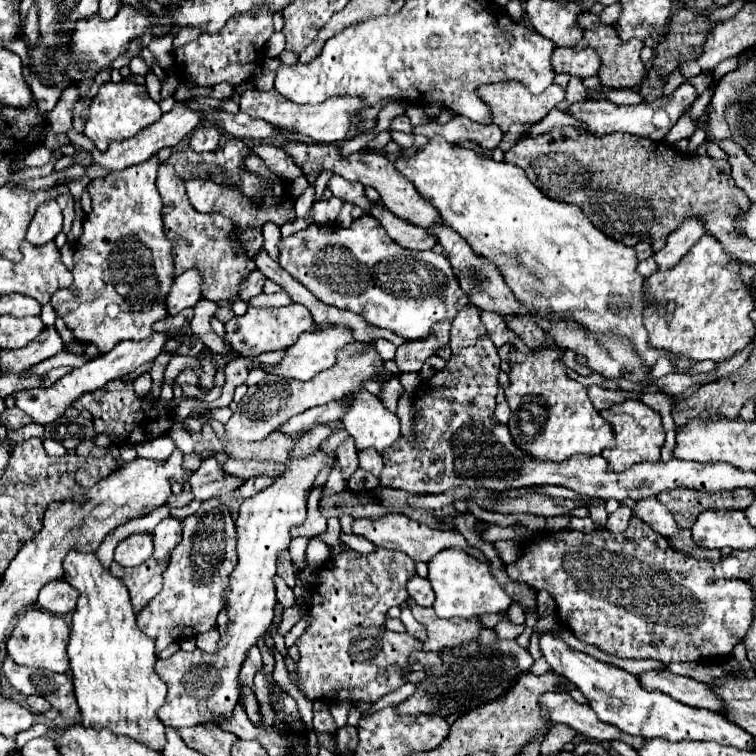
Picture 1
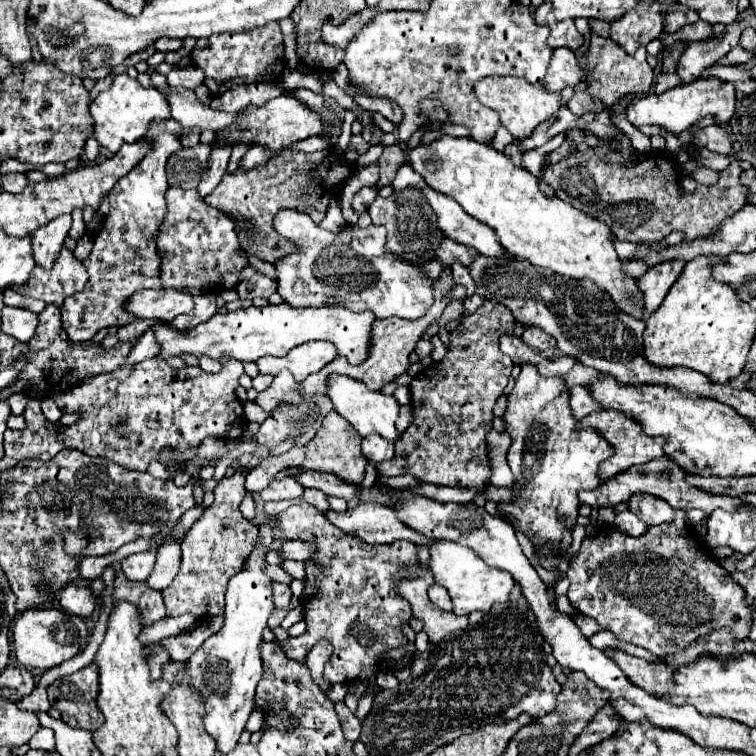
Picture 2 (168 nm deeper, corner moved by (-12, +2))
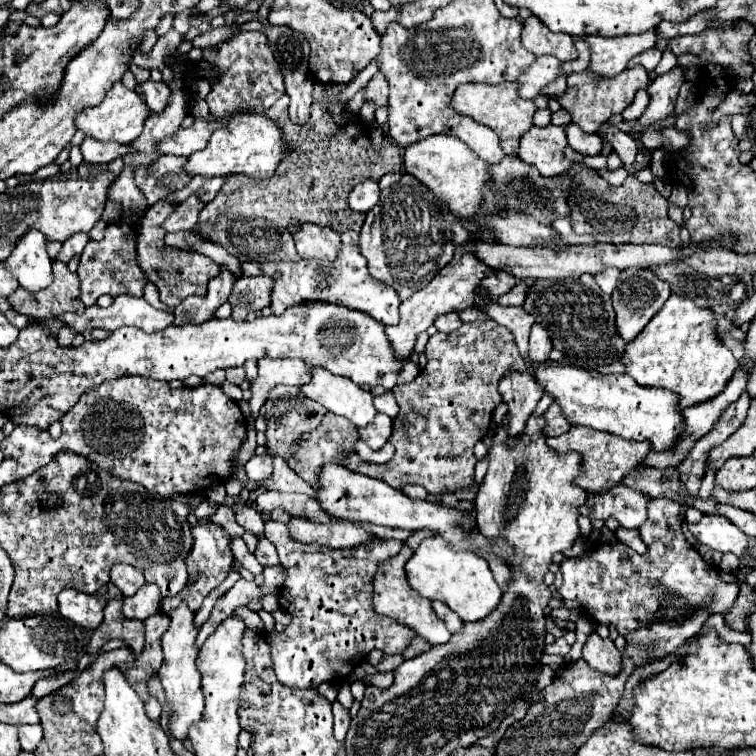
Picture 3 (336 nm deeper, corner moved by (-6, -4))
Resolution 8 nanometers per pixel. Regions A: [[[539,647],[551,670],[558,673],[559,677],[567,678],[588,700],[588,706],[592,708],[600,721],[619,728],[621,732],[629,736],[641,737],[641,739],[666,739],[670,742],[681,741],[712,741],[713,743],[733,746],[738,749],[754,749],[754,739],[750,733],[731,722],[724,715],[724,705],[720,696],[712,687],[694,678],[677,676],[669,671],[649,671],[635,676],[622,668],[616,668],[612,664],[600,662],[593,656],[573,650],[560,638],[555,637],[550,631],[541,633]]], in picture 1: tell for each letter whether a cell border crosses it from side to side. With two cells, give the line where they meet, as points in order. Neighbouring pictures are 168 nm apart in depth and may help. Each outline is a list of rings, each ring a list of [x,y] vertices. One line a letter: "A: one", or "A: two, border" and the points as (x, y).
A: two, border (637, 676), (640, 684), (648, 690), (658, 690), (688, 706), (706, 707), (723, 714)

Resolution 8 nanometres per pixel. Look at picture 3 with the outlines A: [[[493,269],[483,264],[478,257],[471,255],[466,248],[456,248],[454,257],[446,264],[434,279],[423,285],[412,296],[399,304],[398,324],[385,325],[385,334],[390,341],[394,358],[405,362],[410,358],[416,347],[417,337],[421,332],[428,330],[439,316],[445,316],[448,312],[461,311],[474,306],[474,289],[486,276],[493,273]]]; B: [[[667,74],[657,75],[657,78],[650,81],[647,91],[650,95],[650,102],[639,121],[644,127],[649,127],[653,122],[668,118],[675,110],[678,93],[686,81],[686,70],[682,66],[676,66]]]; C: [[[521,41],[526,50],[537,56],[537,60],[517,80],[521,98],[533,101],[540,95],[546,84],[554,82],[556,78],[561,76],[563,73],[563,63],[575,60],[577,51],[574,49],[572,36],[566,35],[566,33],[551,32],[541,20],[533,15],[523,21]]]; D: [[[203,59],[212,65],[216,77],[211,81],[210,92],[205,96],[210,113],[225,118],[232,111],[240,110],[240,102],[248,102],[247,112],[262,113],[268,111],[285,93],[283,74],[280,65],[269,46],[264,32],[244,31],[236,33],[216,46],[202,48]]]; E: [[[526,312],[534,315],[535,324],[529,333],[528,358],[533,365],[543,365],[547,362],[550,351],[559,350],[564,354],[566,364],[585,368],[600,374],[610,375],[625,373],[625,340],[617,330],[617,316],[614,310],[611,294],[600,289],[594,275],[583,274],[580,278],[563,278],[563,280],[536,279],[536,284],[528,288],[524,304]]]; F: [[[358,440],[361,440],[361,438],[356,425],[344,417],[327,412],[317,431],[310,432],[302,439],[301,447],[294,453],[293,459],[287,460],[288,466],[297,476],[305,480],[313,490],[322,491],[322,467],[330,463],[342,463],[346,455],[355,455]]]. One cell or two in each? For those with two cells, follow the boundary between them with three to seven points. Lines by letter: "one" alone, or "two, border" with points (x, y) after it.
A: one
B: one
C: two, border (537, 57), (550, 54), (554, 55), (562, 63)
D: one
E: two, border (535, 323), (538, 322), (548, 333), (547, 335), (553, 347)
F: one

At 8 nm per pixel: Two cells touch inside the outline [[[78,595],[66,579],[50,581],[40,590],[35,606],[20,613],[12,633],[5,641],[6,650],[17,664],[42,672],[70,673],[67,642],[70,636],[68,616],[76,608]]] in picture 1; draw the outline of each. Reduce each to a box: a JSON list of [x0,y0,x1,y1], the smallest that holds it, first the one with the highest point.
[[35,579,78,616],[5,606,70,673]]

